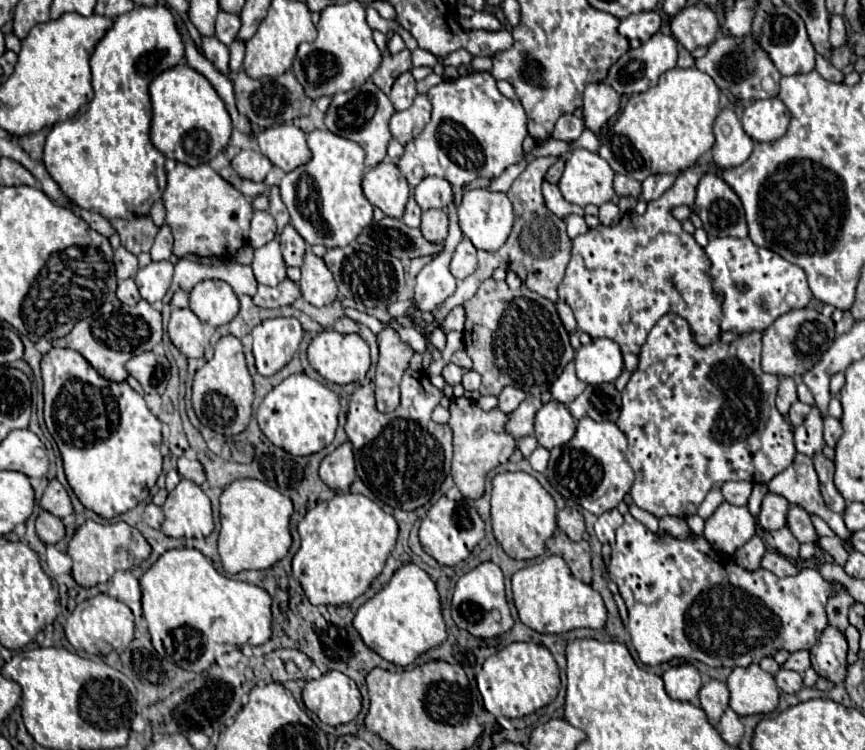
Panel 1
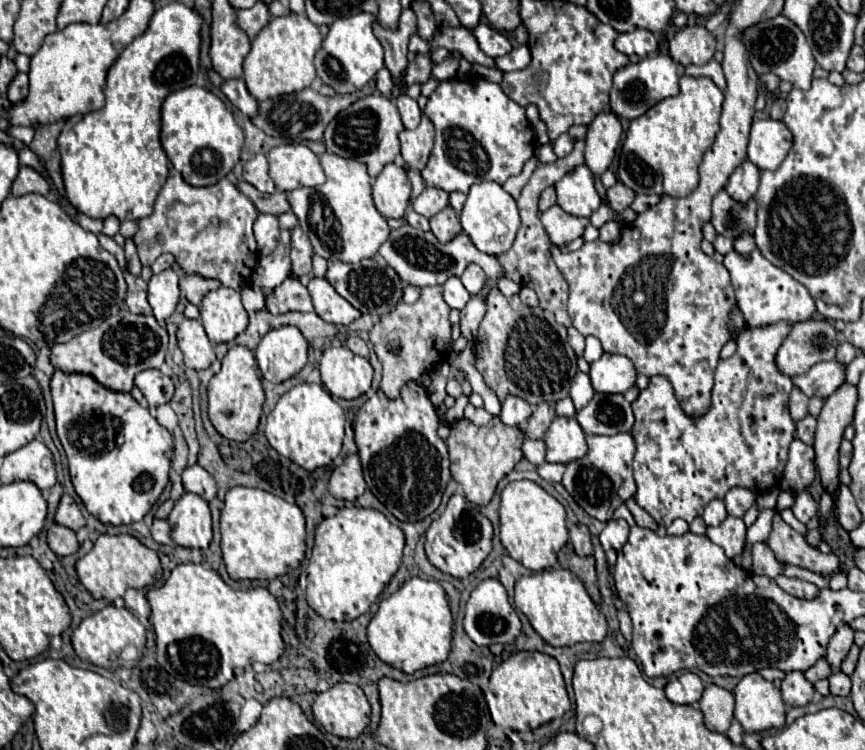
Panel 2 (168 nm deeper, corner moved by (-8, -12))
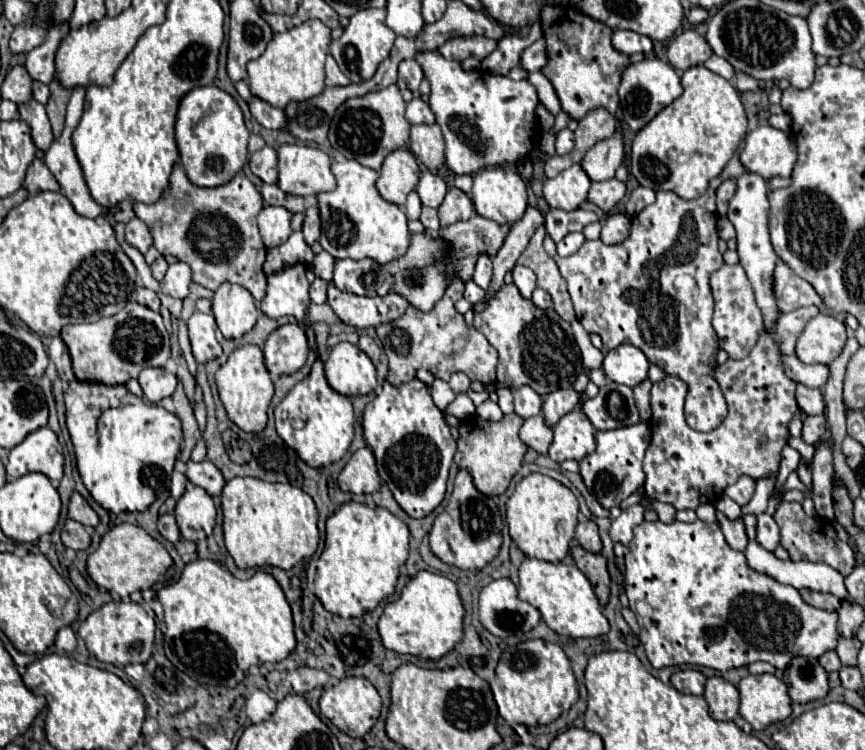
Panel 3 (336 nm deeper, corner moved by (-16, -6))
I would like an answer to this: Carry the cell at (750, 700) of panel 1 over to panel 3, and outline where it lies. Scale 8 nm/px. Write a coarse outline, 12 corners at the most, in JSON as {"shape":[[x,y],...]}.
{"shape":[[776,675],[738,683],[740,715],[754,731],[790,717],[790,697]]}

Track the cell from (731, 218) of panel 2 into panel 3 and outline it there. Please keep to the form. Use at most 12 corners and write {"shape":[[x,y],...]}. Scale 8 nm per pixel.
{"shape":[[732,179],[722,181],[716,195],[718,215],[728,213],[728,201],[736,193]]}

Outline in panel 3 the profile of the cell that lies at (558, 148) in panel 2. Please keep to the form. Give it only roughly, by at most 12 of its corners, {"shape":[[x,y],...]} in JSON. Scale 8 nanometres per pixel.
{"shape":[[566,127],[556,135],[556,155],[568,155],[574,133]]}

